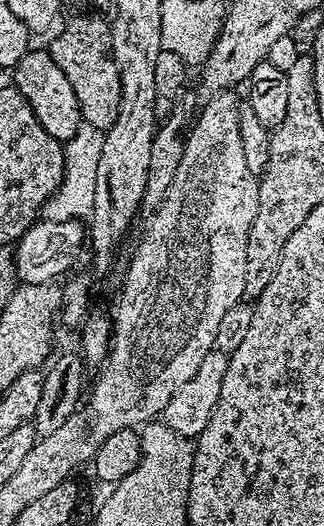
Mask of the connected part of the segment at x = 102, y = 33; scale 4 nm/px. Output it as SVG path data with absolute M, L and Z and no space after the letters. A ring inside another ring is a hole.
M93 16L78 26L69 26L53 43L47 46L49 55L59 64L63 76L71 84L75 92L75 100L79 100L79 112L84 125L94 126L107 131L115 124L115 116L119 116L119 68L113 59L113 35L108 21L101 16Z

